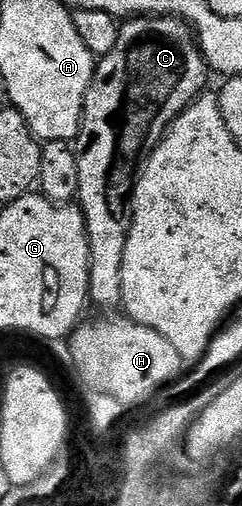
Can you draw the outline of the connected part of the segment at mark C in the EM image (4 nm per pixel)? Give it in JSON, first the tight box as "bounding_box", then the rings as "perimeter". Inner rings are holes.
{"bounding_box":[75,16,211,307],"perimeter":[[[138,16],[120,23],[121,31],[119,40],[115,40],[115,48],[104,55],[96,63],[93,79],[89,85],[89,91],[85,97],[85,111],[81,114],[81,132],[75,139],[75,149],[77,151],[77,163],[79,164],[79,188],[77,189],[77,198],[85,223],[87,224],[87,236],[91,244],[91,272],[89,273],[89,301],[95,307],[97,306],[121,306],[121,293],[123,292],[123,248],[127,248],[127,236],[131,228],[131,220],[134,215],[131,213],[131,199],[133,188],[137,185],[137,175],[145,159],[161,143],[161,137],[167,132],[169,125],[180,116],[184,110],[192,104],[196,98],[201,97],[206,89],[205,81],[211,78],[211,71],[205,65],[205,58],[202,56],[198,43],[191,33],[190,27],[180,20],[170,20],[165,16]]]}

